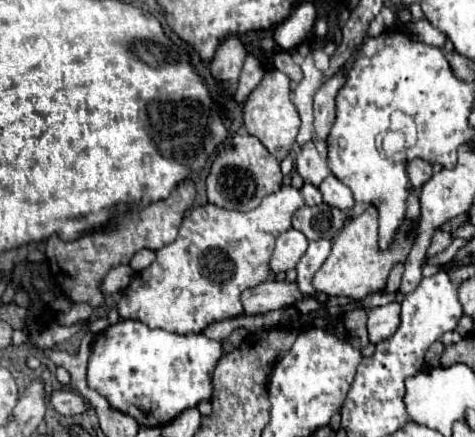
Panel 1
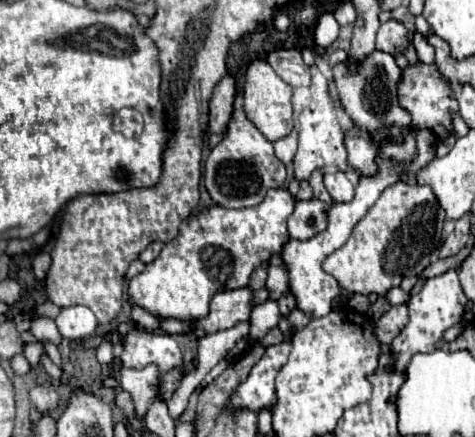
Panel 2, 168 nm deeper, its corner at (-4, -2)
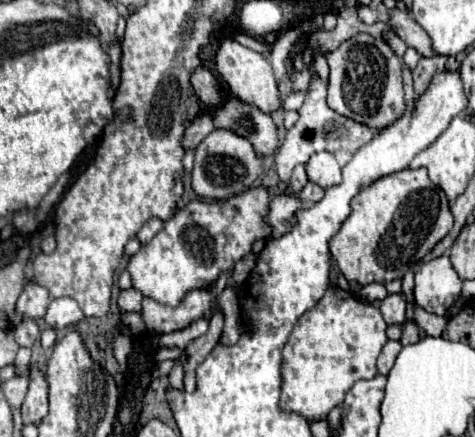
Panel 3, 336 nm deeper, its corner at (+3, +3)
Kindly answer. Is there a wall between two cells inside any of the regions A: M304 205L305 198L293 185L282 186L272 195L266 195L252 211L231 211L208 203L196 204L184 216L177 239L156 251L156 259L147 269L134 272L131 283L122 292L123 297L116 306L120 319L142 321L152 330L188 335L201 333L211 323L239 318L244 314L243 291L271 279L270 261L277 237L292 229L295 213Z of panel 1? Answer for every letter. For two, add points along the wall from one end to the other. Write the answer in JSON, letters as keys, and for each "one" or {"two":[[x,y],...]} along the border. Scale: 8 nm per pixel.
{"A":"one"}

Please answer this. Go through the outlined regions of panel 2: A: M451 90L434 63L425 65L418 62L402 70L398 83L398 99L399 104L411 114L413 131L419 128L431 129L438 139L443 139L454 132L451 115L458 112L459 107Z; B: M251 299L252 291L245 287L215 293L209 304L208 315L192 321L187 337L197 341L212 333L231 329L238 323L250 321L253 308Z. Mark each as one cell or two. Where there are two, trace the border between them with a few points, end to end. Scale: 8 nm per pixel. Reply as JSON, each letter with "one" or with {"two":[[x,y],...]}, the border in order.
{"A":"one","B":"one"}

